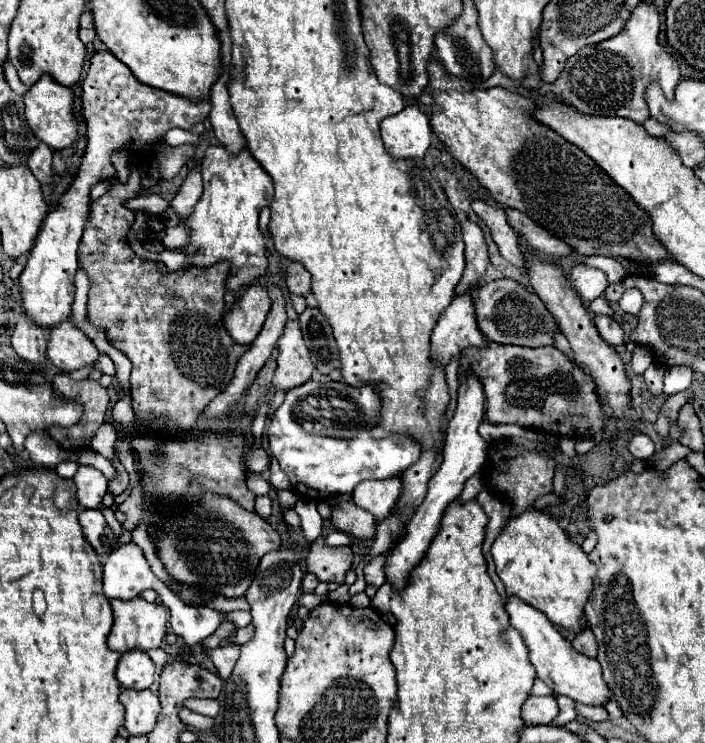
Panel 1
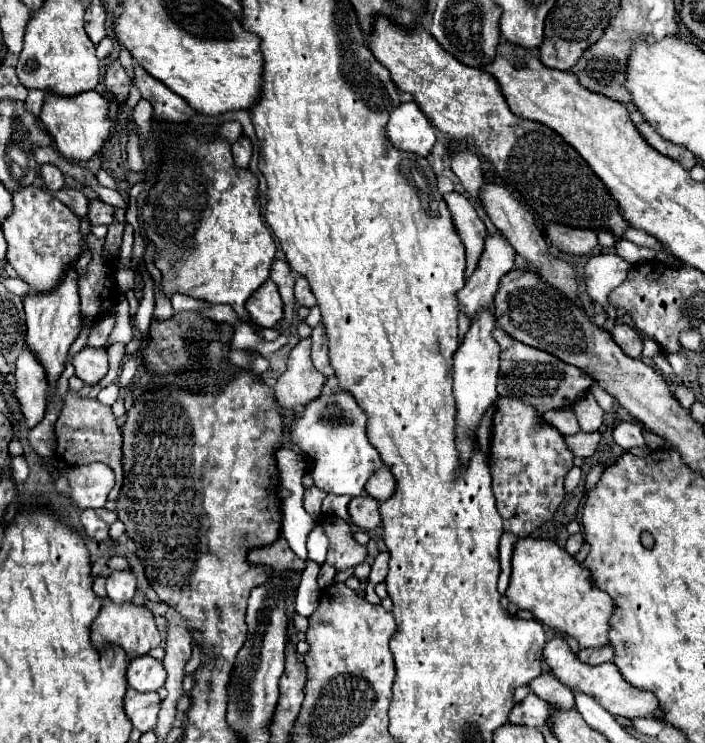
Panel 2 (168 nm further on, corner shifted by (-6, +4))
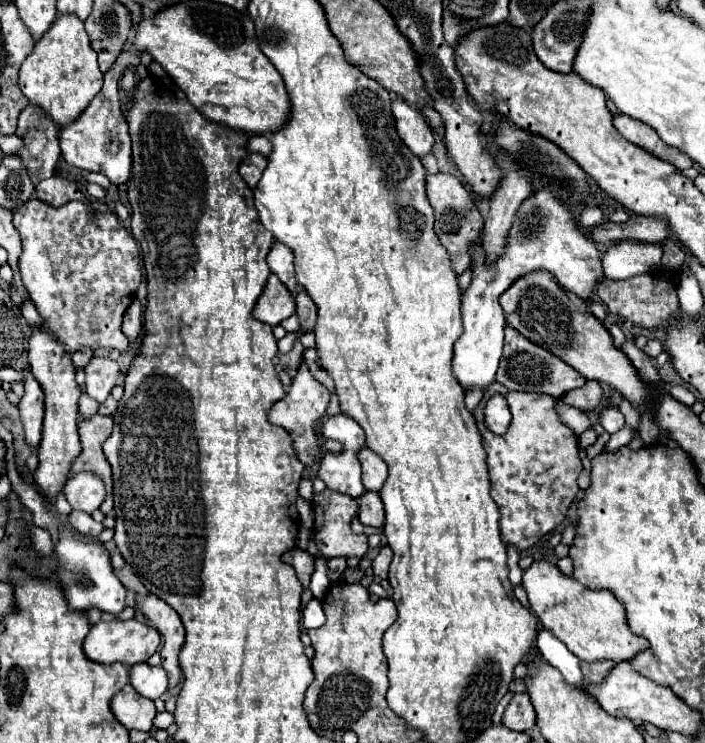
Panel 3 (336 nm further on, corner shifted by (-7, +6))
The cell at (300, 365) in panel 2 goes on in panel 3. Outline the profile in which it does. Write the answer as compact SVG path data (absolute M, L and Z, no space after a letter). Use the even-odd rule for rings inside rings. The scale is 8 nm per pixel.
M305 362L299 366L297 376L293 378L293 384L287 392L287 396L283 400L279 400L271 412L269 412L269 422L275 426L283 426L291 438L293 438L293 448L297 452L299 462L303 462L305 466L313 466L315 462L321 462L323 458L323 446L317 438L317 428L319 428L319 420L325 418L325 408L329 404L329 392L327 388L323 388L323 384L319 384L307 370Z

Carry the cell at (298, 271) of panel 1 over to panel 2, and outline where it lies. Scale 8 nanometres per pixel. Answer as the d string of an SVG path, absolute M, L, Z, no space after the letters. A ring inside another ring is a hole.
M298 276L298 278L296 278L294 294L296 294L298 304L302 304L302 306L308 306L308 308L310 308L310 306L314 306L314 304L316 304L314 294L310 292L310 282L308 282L304 276Z

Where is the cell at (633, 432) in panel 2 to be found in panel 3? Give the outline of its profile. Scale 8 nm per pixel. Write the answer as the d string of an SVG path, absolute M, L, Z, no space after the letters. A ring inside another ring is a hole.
M607 406L607 408L603 408L599 412L599 424L605 428L605 432L613 434L613 432L617 432L617 430L621 430L625 426L625 418L619 412L619 408Z

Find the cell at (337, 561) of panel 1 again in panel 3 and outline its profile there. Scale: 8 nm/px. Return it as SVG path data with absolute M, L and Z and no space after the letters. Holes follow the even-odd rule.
M325 488L323 492L313 494L311 506L313 506L313 514L315 514L315 544L327 558L365 556L365 552L369 550L367 536L365 534L355 534L351 530L351 520L359 512L359 502L355 498Z

